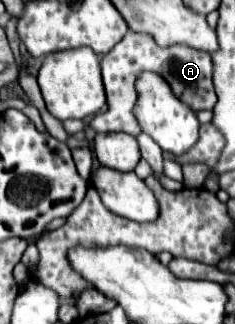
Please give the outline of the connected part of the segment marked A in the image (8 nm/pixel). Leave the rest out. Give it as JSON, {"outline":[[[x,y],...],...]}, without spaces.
{"outline":[[[127,32],[125,38],[113,48],[113,52],[107,52],[101,58],[101,70],[103,70],[103,84],[107,92],[107,112],[97,114],[89,126],[95,132],[127,132],[131,136],[139,134],[139,124],[133,116],[133,106],[137,100],[135,92],[135,78],[143,70],[153,70],[159,76],[163,76],[175,96],[183,100],[187,106],[191,106],[195,112],[199,110],[211,110],[217,102],[215,90],[213,90],[213,64],[211,56],[207,52],[201,52],[197,48],[185,48],[183,44],[173,44],[171,48],[161,48],[153,36],[149,34],[137,34],[137,32]]]}

